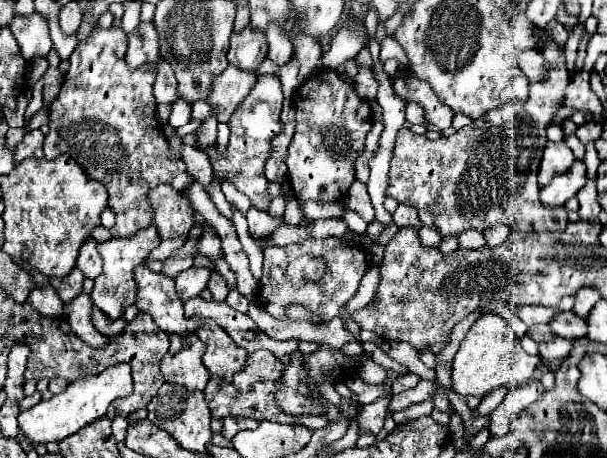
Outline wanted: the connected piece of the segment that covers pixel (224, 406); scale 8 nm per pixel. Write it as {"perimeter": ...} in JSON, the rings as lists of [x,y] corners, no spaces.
{"perimeter":[[[255,351],[251,355],[247,355],[247,365],[243,371],[239,371],[233,379],[233,383],[225,385],[219,383],[215,377],[209,379],[207,387],[205,387],[205,401],[209,405],[209,411],[213,417],[251,417],[257,421],[283,421],[283,423],[293,423],[293,425],[303,425],[311,431],[321,429],[329,423],[329,419],[325,415],[289,415],[283,413],[283,409],[279,409],[277,401],[275,401],[275,391],[277,391],[277,383],[281,381],[285,371],[285,365],[271,353],[271,351]]]}

